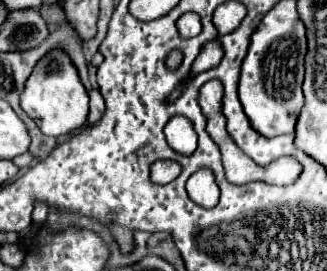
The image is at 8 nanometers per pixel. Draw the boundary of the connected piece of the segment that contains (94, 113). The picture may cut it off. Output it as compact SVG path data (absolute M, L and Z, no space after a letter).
M91 90L91 94L89 94L89 124L87 126L93 126L95 122L99 122L103 112L105 112L105 102L103 102L101 92Z

